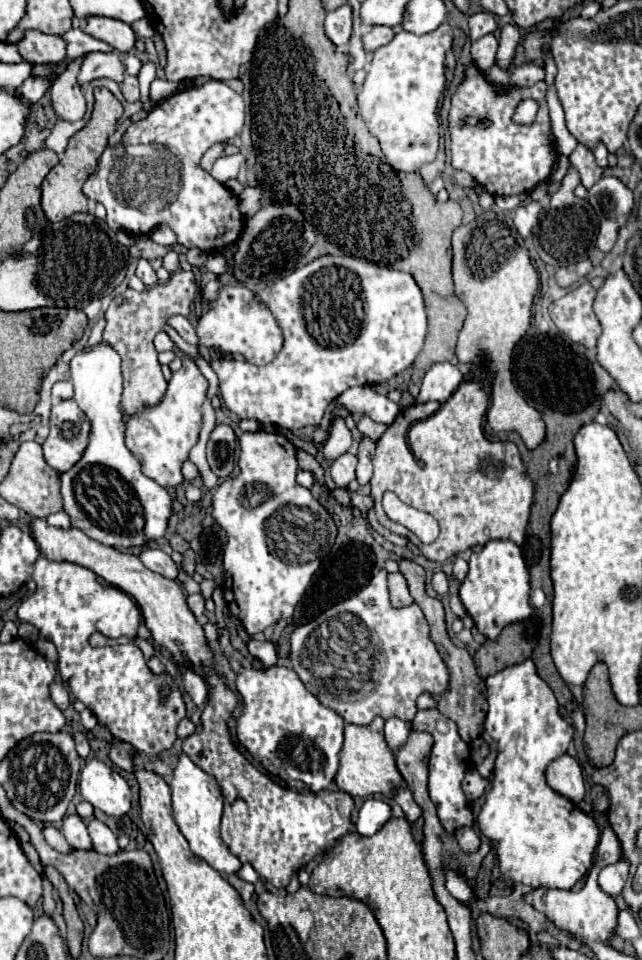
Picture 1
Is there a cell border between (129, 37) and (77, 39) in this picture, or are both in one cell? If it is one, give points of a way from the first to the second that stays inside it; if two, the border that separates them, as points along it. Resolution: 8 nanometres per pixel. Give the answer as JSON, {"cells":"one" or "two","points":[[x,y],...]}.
{"cells":"two","points":[[82,28],[87,34],[93,36],[93,38],[103,40],[103,42],[107,42],[107,44],[110,44],[114,48],[114,51]]}

